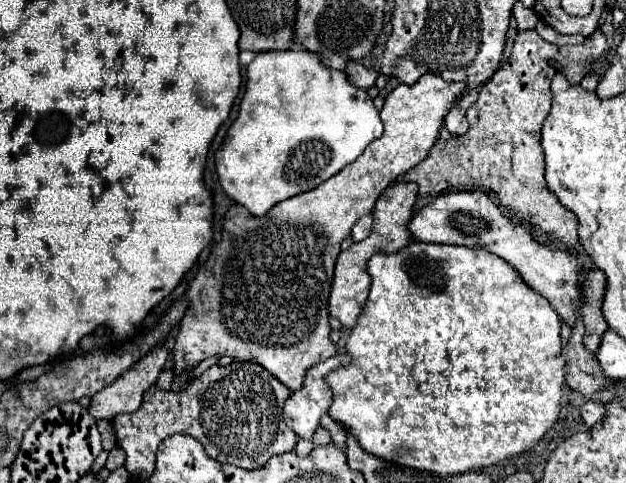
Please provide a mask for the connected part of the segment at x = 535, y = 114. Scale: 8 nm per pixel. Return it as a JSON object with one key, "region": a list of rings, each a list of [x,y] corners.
{"region":[[[525,31],[517,33],[517,39],[511,49],[511,57],[505,65],[501,65],[495,75],[481,87],[479,99],[471,105],[467,111],[469,117],[469,131],[461,137],[451,137],[449,141],[437,141],[435,149],[431,149],[429,157],[421,161],[411,173],[405,173],[399,177],[399,181],[415,181],[419,185],[419,195],[439,195],[453,189],[491,189],[497,193],[503,207],[513,209],[511,219],[519,223],[531,223],[541,227],[543,231],[551,233],[561,243],[577,249],[577,217],[563,205],[559,205],[557,197],[547,189],[545,185],[545,159],[541,149],[541,125],[551,109],[551,79],[555,73],[563,73],[571,83],[579,83],[589,71],[591,63],[599,59],[599,55],[605,49],[605,35],[601,31],[595,31],[583,45],[565,45],[557,47],[547,43],[539,37],[537,31]]]}

